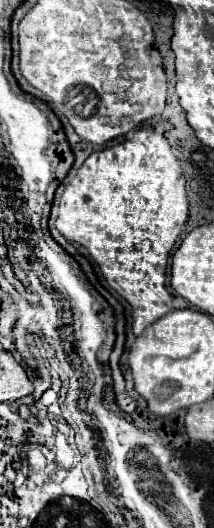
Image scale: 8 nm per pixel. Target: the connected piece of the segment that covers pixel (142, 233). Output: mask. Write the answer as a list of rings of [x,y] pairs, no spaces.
[[[140,127],[134,135],[122,143],[110,145],[102,151],[94,151],[84,165],[78,169],[76,177],[66,185],[60,199],[56,229],[68,239],[76,241],[90,251],[94,261],[100,265],[108,285],[122,295],[132,305],[134,335],[140,335],[150,323],[158,321],[162,315],[170,313],[172,295],[166,291],[166,265],[168,255],[188,219],[188,197],[186,179],[182,167],[168,143],[168,139],[154,129]]]

